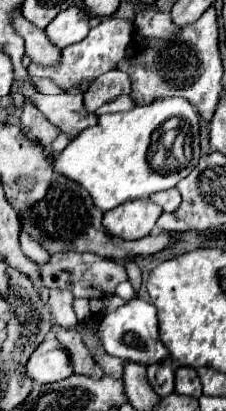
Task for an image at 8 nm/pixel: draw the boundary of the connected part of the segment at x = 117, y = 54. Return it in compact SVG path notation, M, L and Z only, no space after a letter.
M105 17L105 19L101 19L101 23L97 27L93 27L89 31L89 35L83 41L63 49L61 63L57 67L45 69L45 67L37 67L35 63L31 63L27 71L29 71L29 75L35 75L35 77L53 79L65 91L79 87L85 79L95 79L101 73L111 71L125 57L125 49L131 43L131 35L133 35L133 25L129 21L117 19L117 17Z

